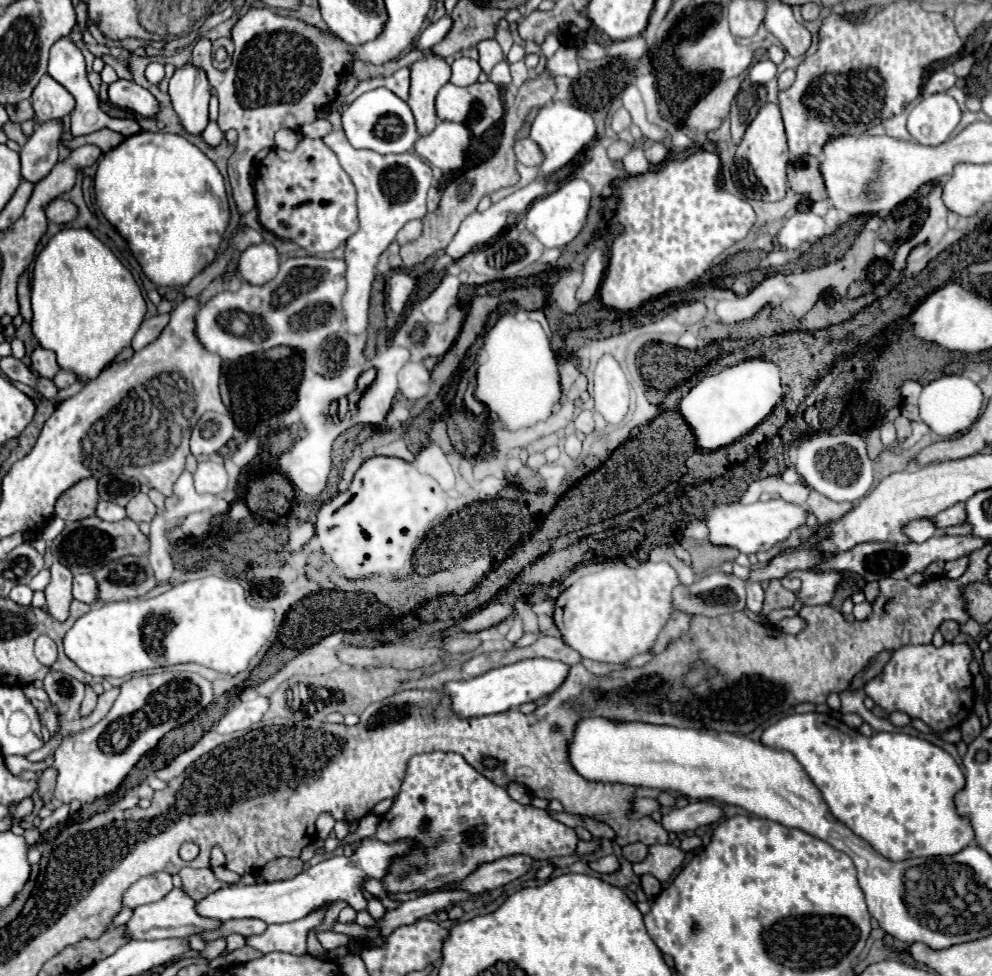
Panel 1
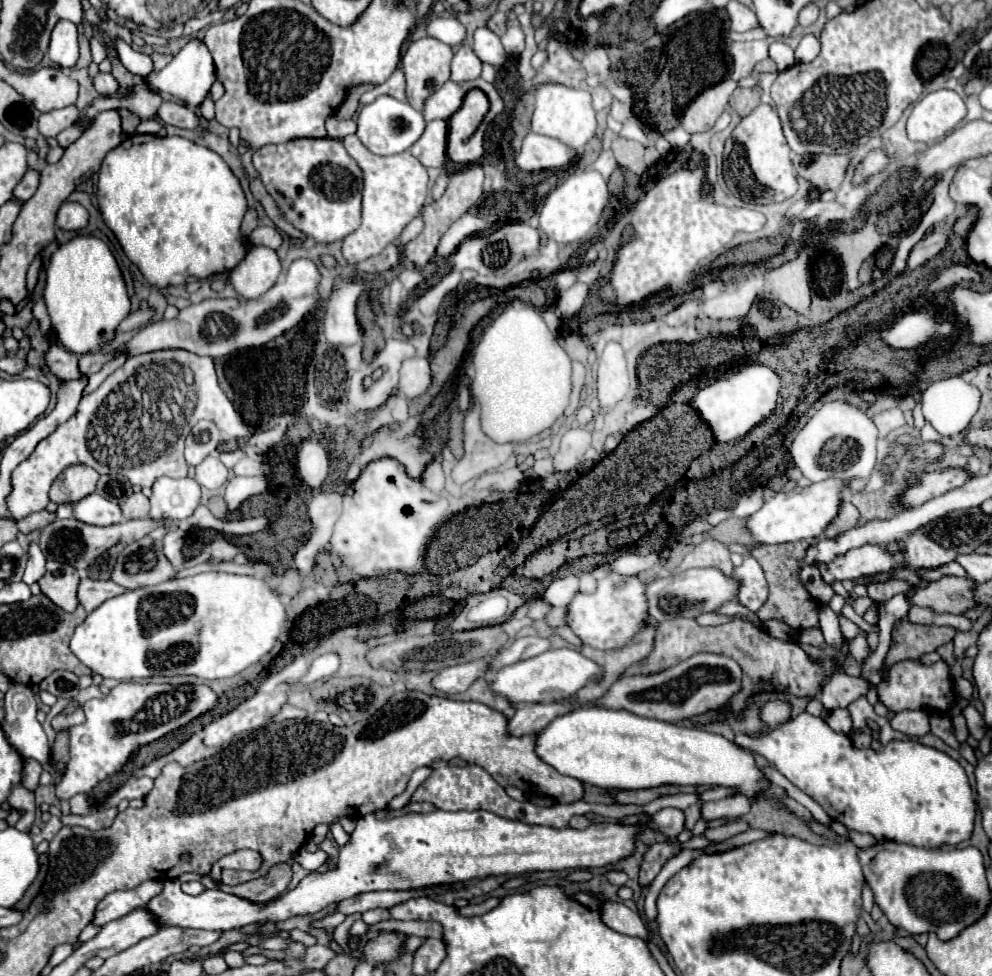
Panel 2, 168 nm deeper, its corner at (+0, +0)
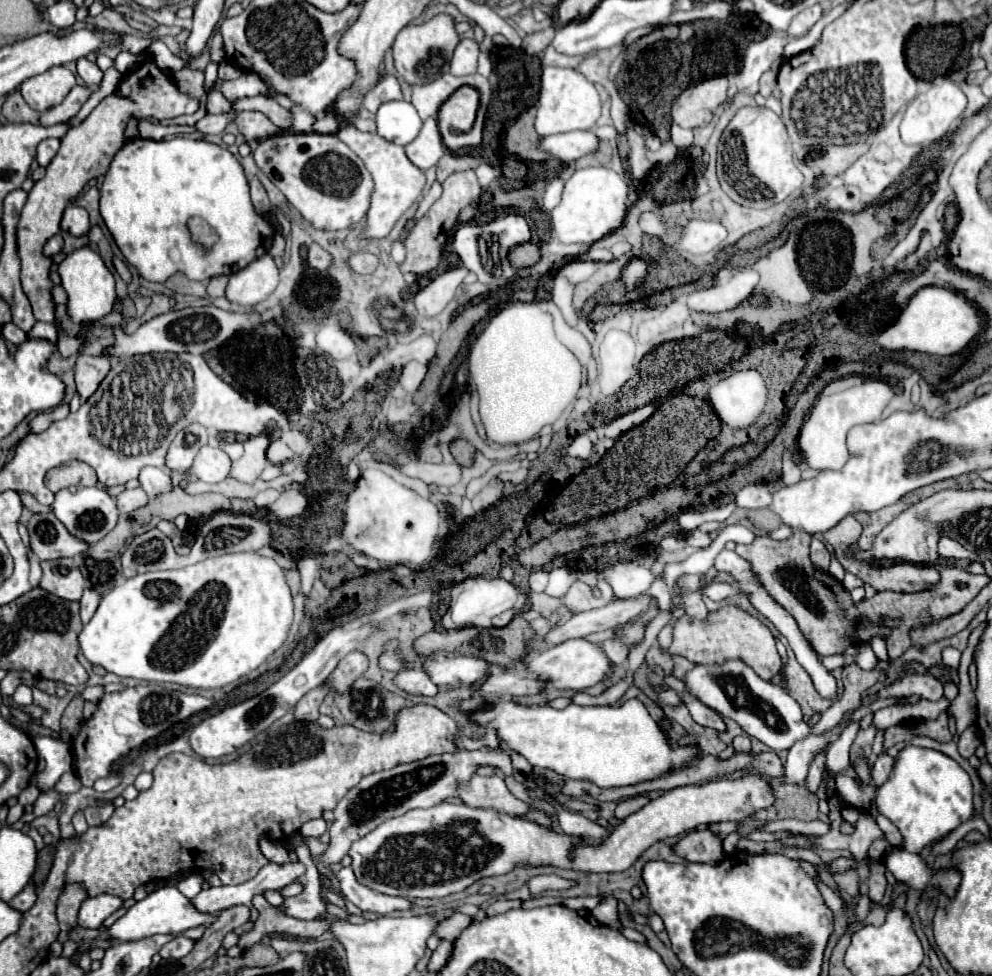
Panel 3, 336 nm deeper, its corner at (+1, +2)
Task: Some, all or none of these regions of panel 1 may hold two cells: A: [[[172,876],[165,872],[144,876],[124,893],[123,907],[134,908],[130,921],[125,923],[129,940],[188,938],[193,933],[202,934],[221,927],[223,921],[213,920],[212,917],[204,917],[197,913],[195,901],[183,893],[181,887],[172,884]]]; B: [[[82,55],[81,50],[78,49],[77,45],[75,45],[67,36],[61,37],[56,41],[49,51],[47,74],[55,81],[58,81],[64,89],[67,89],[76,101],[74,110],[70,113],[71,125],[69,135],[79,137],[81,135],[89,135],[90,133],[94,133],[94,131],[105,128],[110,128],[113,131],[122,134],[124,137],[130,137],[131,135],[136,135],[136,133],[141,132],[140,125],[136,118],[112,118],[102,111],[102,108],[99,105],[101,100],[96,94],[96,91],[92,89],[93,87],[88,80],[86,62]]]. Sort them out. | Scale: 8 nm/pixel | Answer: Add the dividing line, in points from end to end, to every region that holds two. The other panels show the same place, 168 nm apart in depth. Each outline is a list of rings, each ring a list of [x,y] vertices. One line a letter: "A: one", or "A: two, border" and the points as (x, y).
A: two, border (176, 887), (172, 888), (156, 902), (140, 904), (134, 908)
B: one

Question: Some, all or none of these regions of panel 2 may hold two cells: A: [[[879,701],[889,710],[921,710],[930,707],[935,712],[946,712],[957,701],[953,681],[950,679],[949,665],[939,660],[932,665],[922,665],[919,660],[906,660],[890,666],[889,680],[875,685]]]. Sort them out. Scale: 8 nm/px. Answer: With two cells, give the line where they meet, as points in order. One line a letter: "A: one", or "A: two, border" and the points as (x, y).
A: one

